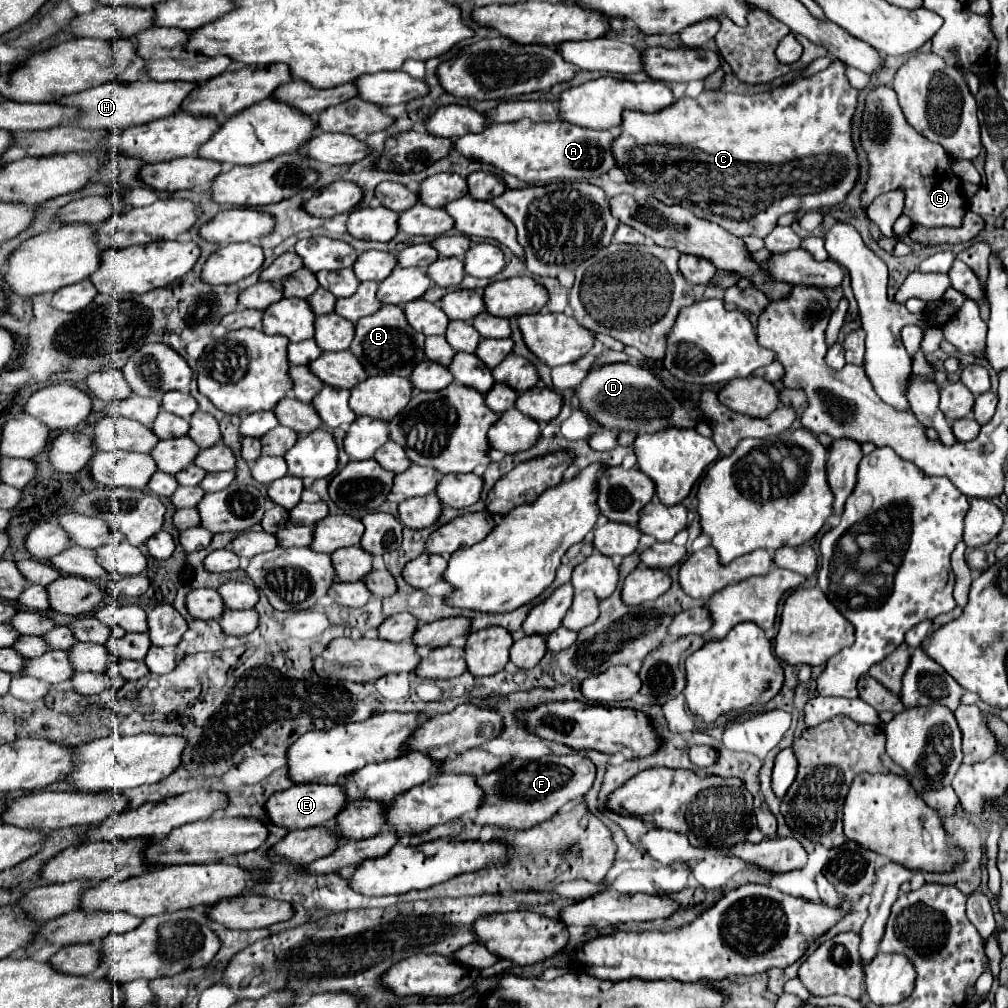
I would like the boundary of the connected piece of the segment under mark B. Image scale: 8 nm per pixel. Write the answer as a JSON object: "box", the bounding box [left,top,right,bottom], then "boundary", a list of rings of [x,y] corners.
{"box":[350,307,424,377],"boundary":[[[380,307],[380,311],[362,317],[356,325],[356,335],[350,345],[350,351],[360,359],[368,375],[384,375],[394,373],[400,377],[408,377],[416,363],[424,361],[424,335],[412,331],[408,321],[404,319],[404,311],[396,307]]]}

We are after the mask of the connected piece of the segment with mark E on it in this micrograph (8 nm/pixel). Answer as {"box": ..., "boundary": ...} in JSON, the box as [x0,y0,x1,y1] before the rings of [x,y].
{"box":[264,785,344,831],"boundary":[[[294,785],[286,791],[278,791],[270,795],[264,809],[268,813],[270,823],[284,827],[286,831],[292,829],[308,829],[324,825],[326,821],[334,819],[340,813],[340,807],[344,807],[344,795],[340,795],[340,785]]]}

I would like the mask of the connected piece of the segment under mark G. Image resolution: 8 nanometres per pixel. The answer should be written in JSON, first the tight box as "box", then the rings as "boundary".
{"box":[860,85,968,227],"boundary":[[[876,85],[868,91],[860,117],[860,145],[868,157],[868,181],[860,193],[862,207],[868,207],[880,193],[902,189],[904,215],[908,215],[912,223],[924,227],[962,225],[968,201],[960,191],[960,177],[950,169],[950,155],[908,125],[892,87]]]}

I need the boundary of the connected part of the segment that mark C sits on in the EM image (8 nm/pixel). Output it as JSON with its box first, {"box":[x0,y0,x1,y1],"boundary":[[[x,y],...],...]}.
{"box":[612,61,858,237],"boundary":[[[834,61],[826,71],[820,71],[812,77],[806,79],[796,79],[794,83],[786,87],[776,87],[772,91],[756,93],[756,95],[738,95],[738,93],[722,93],[722,95],[708,95],[708,91],[702,91],[696,99],[682,97],[674,101],[670,107],[664,107],[656,113],[642,113],[642,111],[622,111],[622,123],[620,123],[620,135],[612,141],[612,157],[616,165],[626,173],[628,183],[634,187],[642,187],[648,195],[654,199],[666,203],[666,205],[680,205],[688,211],[692,211],[696,217],[718,223],[724,227],[728,233],[736,237],[746,237],[746,235],[756,235],[756,237],[766,237],[772,233],[776,227],[776,221],[780,215],[790,213],[790,211],[812,211],[816,207],[832,207],[838,205],[848,191],[854,187],[858,179],[858,167],[856,167],[856,151],[854,143],[850,139],[850,121],[856,109],[856,99],[858,99],[858,89],[854,89],[844,73],[844,63]]]}

